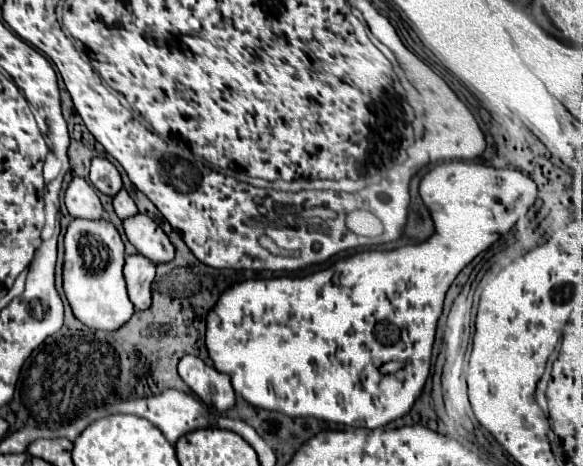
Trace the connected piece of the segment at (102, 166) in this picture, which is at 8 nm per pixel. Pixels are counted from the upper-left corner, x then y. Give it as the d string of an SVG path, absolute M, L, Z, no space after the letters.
M95 157L91 161L91 183L105 195L113 197L119 189L121 189L121 175L115 169L115 165L111 161L107 161L105 157Z

